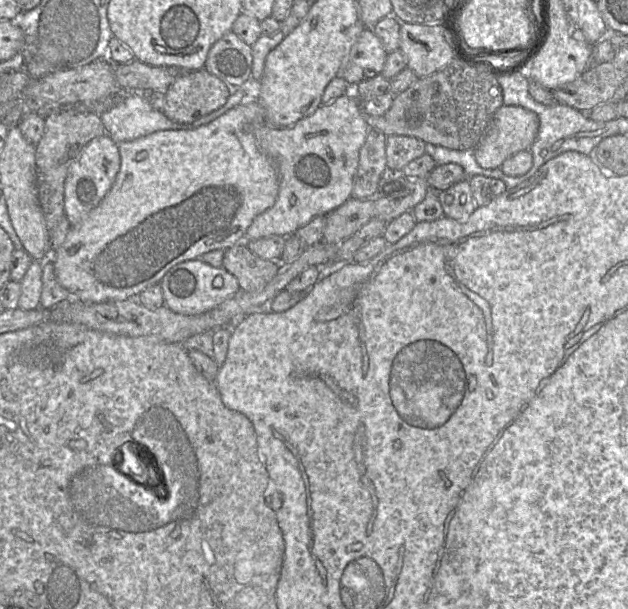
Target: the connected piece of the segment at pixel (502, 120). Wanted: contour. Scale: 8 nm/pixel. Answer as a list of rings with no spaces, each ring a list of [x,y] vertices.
[[[502,105],[494,113],[480,143],[474,150],[478,165],[485,169],[497,169],[514,154],[531,148],[539,129],[538,116],[521,106]]]

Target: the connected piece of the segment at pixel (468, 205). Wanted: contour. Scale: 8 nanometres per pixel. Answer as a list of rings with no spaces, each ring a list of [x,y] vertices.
[[[468,179],[438,192],[438,199],[444,211],[443,217],[456,221],[469,218],[476,208]]]

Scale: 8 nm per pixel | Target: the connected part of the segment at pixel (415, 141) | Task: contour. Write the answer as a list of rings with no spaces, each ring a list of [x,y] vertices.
[[[402,135],[386,137],[386,166],[403,169],[409,162],[425,153],[426,143],[418,138]]]

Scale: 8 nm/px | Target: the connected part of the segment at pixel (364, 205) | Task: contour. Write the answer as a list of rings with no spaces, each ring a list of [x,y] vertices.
[[[350,197],[344,204],[326,215],[322,242],[338,245],[359,231],[374,218],[374,201]]]

